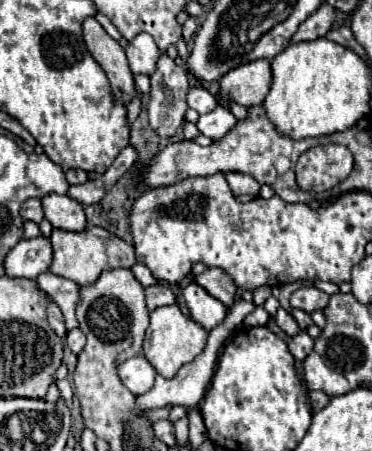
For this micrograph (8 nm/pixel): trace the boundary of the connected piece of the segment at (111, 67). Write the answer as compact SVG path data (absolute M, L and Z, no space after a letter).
M95 17L83 21L83 39L93 59L107 73L113 95L127 105L135 95L135 83L123 47L107 35Z

